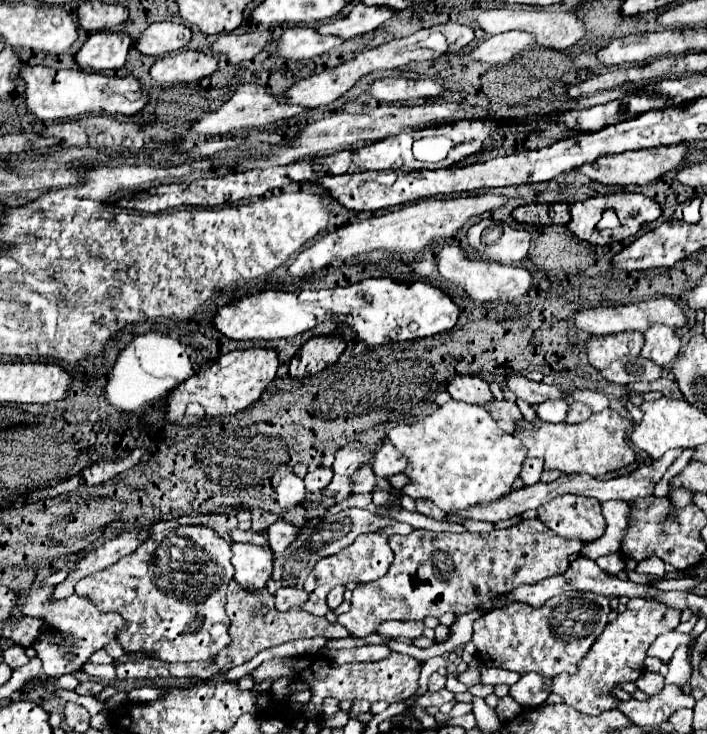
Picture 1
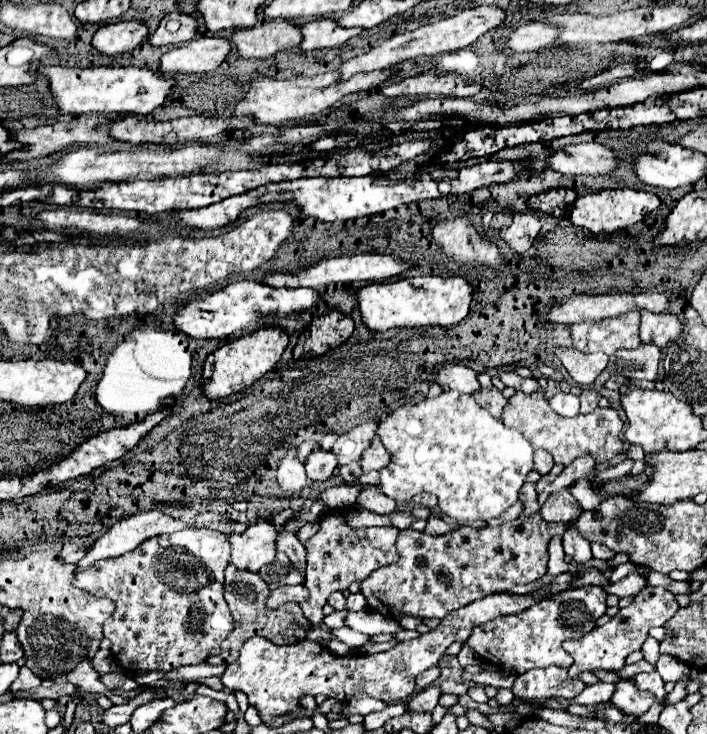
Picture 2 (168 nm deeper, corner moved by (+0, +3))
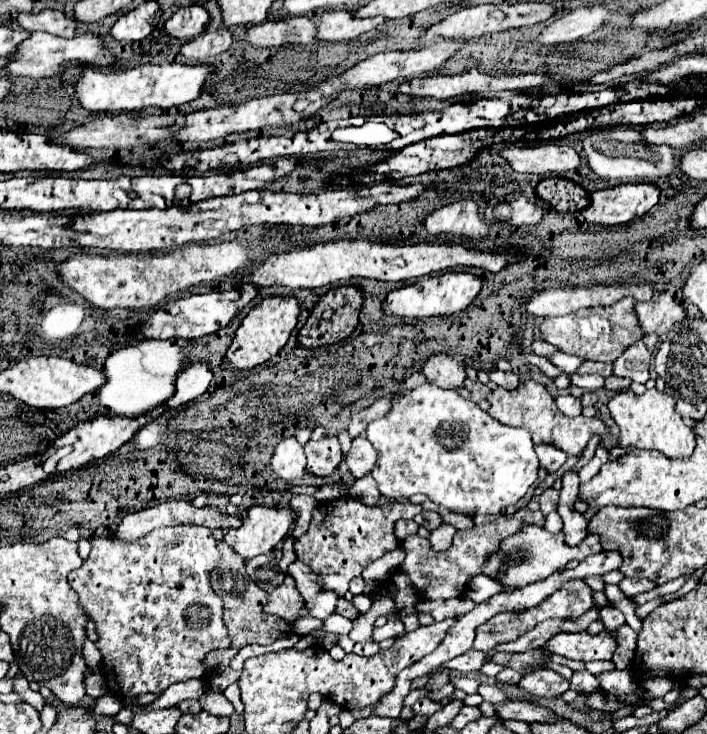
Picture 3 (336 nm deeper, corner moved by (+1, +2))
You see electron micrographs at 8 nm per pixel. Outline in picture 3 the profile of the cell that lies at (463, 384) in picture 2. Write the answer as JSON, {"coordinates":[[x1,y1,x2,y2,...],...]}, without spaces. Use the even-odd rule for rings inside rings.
{"coordinates":[[439,353,439,355,433,355,425,361,423,365,423,375,427,377,429,383,441,387,441,389,459,389,463,387,467,375,465,375,465,367,445,355,445,353]]}

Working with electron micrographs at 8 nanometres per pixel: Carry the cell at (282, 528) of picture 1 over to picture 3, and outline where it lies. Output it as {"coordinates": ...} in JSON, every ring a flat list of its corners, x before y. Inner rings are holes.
{"coordinates":[[299,559,287,567,287,573,295,579,297,589,305,599,305,607,311,611,311,617,327,619,335,609,337,595,323,591,323,581,319,581,319,577,315,577,315,573,311,573,311,569,307,569,307,565,303,565]]}

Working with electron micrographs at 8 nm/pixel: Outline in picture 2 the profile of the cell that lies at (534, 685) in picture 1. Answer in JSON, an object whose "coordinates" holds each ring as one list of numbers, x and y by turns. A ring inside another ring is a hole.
{"coordinates":[[548,666,524,672,516,678,512,692,518,698,574,698,586,684,572,680,564,668]]}

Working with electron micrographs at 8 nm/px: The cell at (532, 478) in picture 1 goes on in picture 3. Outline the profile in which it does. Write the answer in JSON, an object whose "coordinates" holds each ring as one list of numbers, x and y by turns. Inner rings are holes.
{"coordinates":[[539,445,535,447,535,453,539,457,539,463,541,467,547,471,547,473,555,473,567,459,567,455,559,449,555,449,553,445]]}

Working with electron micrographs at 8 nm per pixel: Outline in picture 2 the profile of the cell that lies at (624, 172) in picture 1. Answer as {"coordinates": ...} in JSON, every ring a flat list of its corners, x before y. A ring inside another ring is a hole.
{"coordinates":[[584,142,584,144,570,144,560,150,554,150,546,158,548,168,560,174,608,174,616,168,614,152,602,144]]}

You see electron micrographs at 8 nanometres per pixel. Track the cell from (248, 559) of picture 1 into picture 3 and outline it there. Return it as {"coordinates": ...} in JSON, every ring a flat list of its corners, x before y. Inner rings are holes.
{"coordinates":[[255,505,247,511,247,517,239,529,229,529,223,541,233,547,245,561,269,553,289,533,295,513,287,507,263,507]]}

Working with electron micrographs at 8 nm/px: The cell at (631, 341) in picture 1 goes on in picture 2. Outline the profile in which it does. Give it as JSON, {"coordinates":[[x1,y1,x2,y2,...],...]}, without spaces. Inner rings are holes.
{"coordinates":[[626,312,624,316,614,316,614,318,600,320,600,322,572,324,570,336,572,336,574,348,578,348,580,352,586,352,586,354,604,352,604,354,612,356,620,348,636,348,642,342,638,336,638,326,640,326,640,312]]}

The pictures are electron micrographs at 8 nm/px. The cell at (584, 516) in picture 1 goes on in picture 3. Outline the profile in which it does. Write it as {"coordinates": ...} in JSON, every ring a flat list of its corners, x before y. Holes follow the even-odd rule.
{"coordinates":[[545,489,543,495,541,495,541,513,543,515,549,515,553,511,557,511,557,503,559,503,559,491,557,489]]}

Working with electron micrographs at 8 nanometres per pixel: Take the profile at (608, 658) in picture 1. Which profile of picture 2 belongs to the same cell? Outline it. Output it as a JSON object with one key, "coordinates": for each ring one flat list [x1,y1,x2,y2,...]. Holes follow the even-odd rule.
{"coordinates":[[644,588,634,596,634,602,628,608,620,608,620,612,604,626,594,628,588,632,588,636,582,636,580,640,566,640,564,650,574,658,574,664,570,666,568,674,572,678,578,678,580,672,590,670,620,670,624,666,626,656,632,650,640,650,644,640,648,638,648,630,654,626,664,626,678,610,678,604,674,600,674,594,670,594,666,588]]}

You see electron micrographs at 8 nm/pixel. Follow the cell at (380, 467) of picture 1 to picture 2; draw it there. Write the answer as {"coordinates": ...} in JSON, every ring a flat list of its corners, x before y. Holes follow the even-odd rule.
{"coordinates":[[372,438,372,444,364,450,364,456,362,456,362,472,370,472,370,470,380,470,384,468,386,464,390,462,390,454,384,450,380,438]]}

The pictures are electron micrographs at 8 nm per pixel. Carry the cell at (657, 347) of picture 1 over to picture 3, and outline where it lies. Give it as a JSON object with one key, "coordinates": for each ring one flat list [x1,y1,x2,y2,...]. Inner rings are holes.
{"coordinates":[[667,291,657,293,653,301,639,303,635,301,635,311,639,317,639,327,643,333,665,335,675,323,685,319,685,309,679,301,675,301]]}

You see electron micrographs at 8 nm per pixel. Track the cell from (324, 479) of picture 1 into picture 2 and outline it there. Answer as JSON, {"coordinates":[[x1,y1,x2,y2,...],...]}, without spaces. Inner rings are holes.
{"coordinates":[[318,448,318,450,312,450,308,454,304,464,306,464,308,478,324,482,334,474,334,470,338,466,338,460,336,460,336,456,332,456,332,452,326,452,326,450]]}

